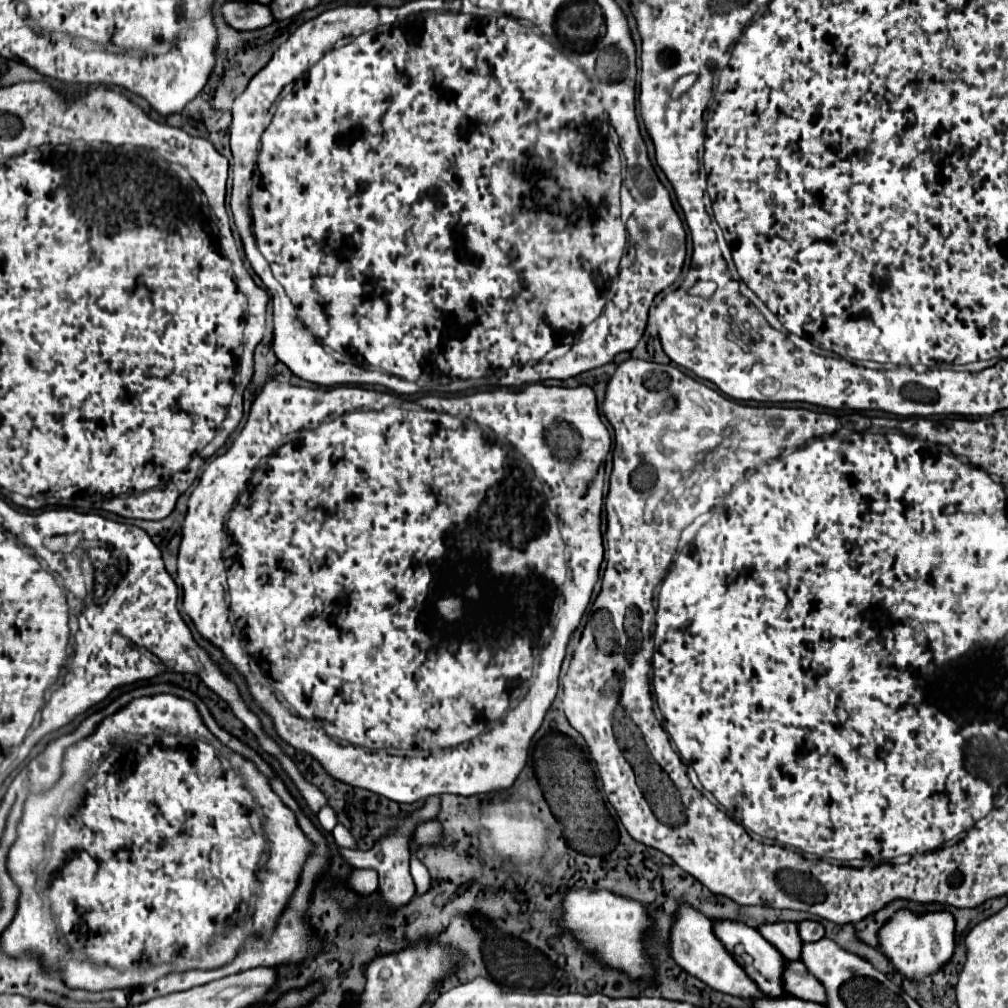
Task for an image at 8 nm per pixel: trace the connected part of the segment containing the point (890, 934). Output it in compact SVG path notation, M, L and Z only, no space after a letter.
M898 909L878 931L878 949L890 961L896 973L902 977L922 983L926 977L936 975L954 955L956 951L956 921L950 911L930 911L930 913L914 913L910 909Z

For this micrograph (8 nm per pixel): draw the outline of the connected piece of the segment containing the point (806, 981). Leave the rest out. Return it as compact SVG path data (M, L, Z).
M786 961L784 973L782 973L782 987L790 995L798 995L798 999L810 999L814 1003L826 1003L826 995L822 987L818 985L818 979L814 979L802 961Z

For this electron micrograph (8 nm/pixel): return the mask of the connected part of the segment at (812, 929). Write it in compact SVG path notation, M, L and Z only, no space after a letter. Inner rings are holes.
M800 921L798 933L802 941L818 941L824 937L824 927L818 921Z

